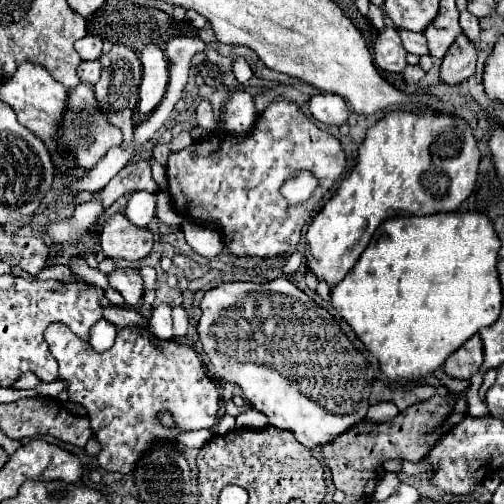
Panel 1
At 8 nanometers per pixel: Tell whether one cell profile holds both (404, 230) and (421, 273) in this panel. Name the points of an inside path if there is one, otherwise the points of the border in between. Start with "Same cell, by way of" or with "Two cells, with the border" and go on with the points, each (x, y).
Same cell, by way of (418, 248)

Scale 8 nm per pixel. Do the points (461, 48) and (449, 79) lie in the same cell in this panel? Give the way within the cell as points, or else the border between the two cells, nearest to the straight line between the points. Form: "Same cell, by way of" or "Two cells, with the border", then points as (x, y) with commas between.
Same cell, by way of (460, 64)

